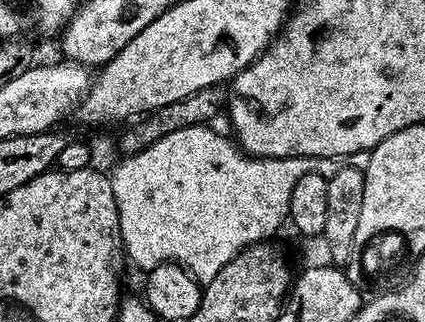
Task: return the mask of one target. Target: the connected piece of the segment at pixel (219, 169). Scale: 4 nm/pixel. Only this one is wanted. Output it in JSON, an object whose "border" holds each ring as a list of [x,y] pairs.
{"border":[[[207,124],[182,127],[150,147],[125,156],[124,162],[110,173],[120,216],[122,249],[127,260],[129,257],[141,271],[153,269],[164,261],[175,261],[197,281],[212,281],[245,245],[261,242],[267,233],[288,221],[290,191],[294,191],[294,183],[304,173],[330,178],[342,167],[334,157],[254,157],[208,128],[212,127]]]}

